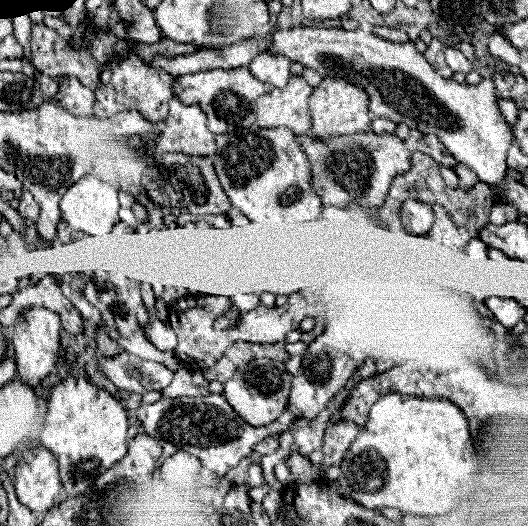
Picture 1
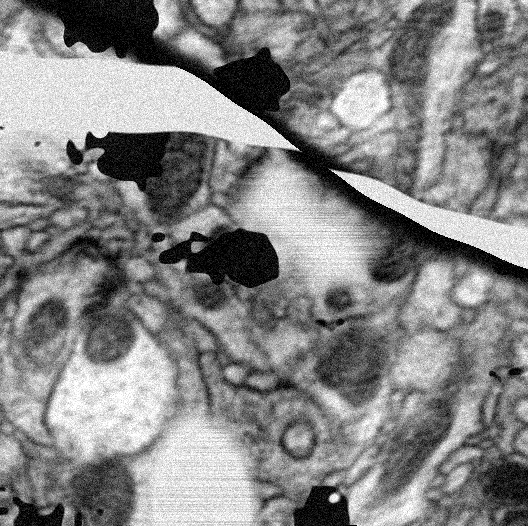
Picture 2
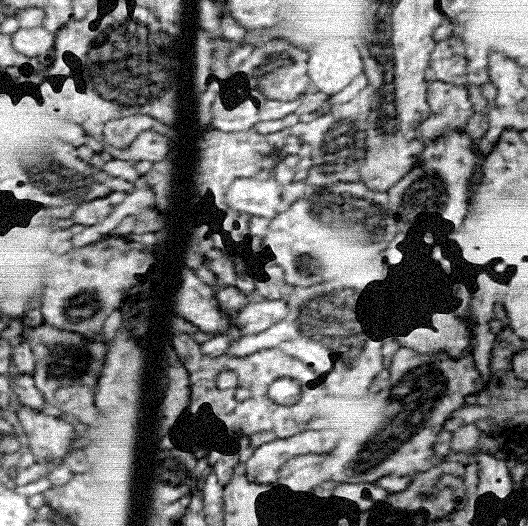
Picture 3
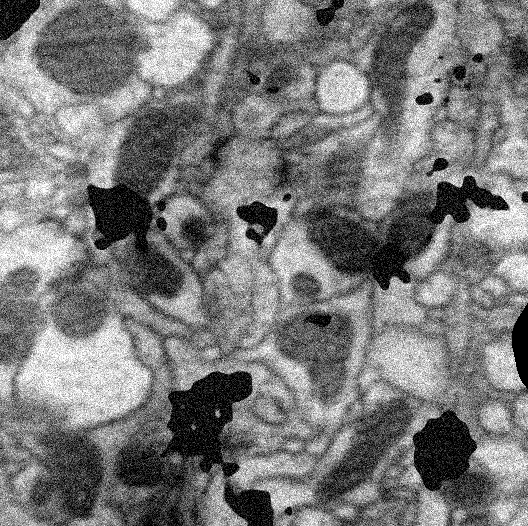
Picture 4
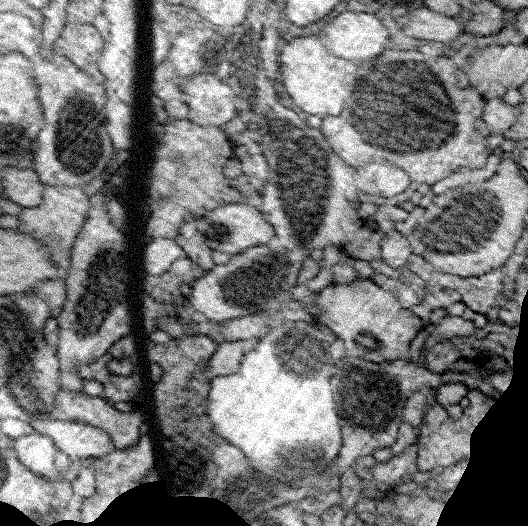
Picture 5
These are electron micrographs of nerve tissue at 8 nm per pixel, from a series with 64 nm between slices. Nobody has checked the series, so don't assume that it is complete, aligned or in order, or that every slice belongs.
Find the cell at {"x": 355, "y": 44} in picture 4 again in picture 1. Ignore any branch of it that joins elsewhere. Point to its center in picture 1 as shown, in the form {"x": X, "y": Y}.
{"x": 30, "y": 210}

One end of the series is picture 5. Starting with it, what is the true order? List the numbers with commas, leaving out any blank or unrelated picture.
5, 4, 3, 2, 1

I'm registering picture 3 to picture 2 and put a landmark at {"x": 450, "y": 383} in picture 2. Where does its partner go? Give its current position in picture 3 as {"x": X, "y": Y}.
{"x": 439, "y": 340}

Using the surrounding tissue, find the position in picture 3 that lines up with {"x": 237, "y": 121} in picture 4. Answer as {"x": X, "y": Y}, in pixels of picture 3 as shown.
{"x": 217, "y": 111}

